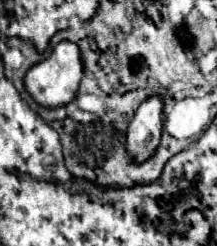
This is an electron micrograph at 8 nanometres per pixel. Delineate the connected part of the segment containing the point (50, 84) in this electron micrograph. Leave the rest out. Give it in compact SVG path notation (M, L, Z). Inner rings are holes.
M60 41L52 55L44 61L40 61L38 65L34 65L26 77L24 77L24 85L28 95L42 107L48 109L56 109L56 107L64 107L66 103L70 103L76 97L78 85L82 79L82 61L80 61L80 49L70 43L70 41Z

